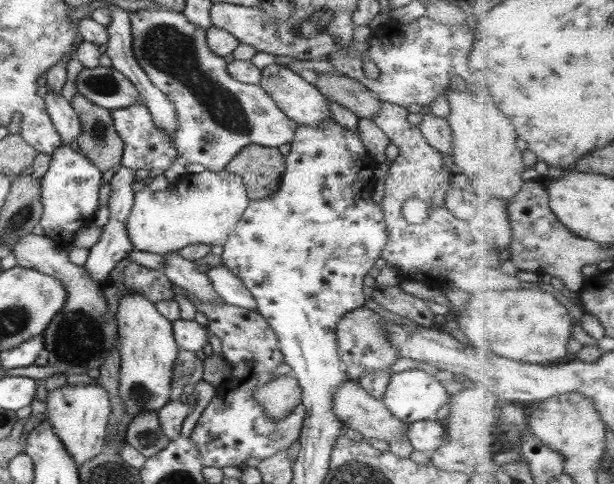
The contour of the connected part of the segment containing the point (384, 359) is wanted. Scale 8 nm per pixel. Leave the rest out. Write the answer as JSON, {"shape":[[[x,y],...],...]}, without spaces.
{"shape":[[[365,306],[353,309],[337,320],[334,329],[337,355],[345,368],[347,380],[358,382],[361,377],[369,373],[389,368],[400,357],[397,349],[390,344],[388,337],[382,332],[382,321],[381,316]]]}

